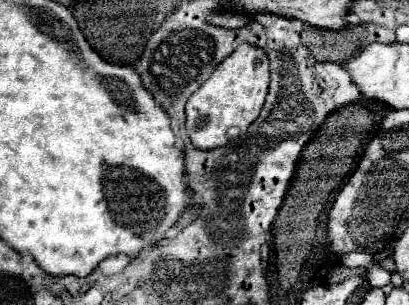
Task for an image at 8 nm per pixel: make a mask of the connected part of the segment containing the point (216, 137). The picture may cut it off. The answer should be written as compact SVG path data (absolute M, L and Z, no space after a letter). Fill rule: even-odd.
M249 43L239 45L213 75L189 97L185 105L185 127L193 147L211 151L227 145L247 131L247 127L259 117L269 89L269 59L263 49Z

